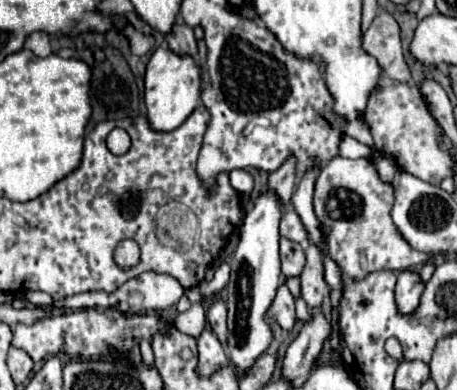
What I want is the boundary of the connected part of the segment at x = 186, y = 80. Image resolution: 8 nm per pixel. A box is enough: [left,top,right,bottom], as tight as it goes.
[145,48,201,132]

